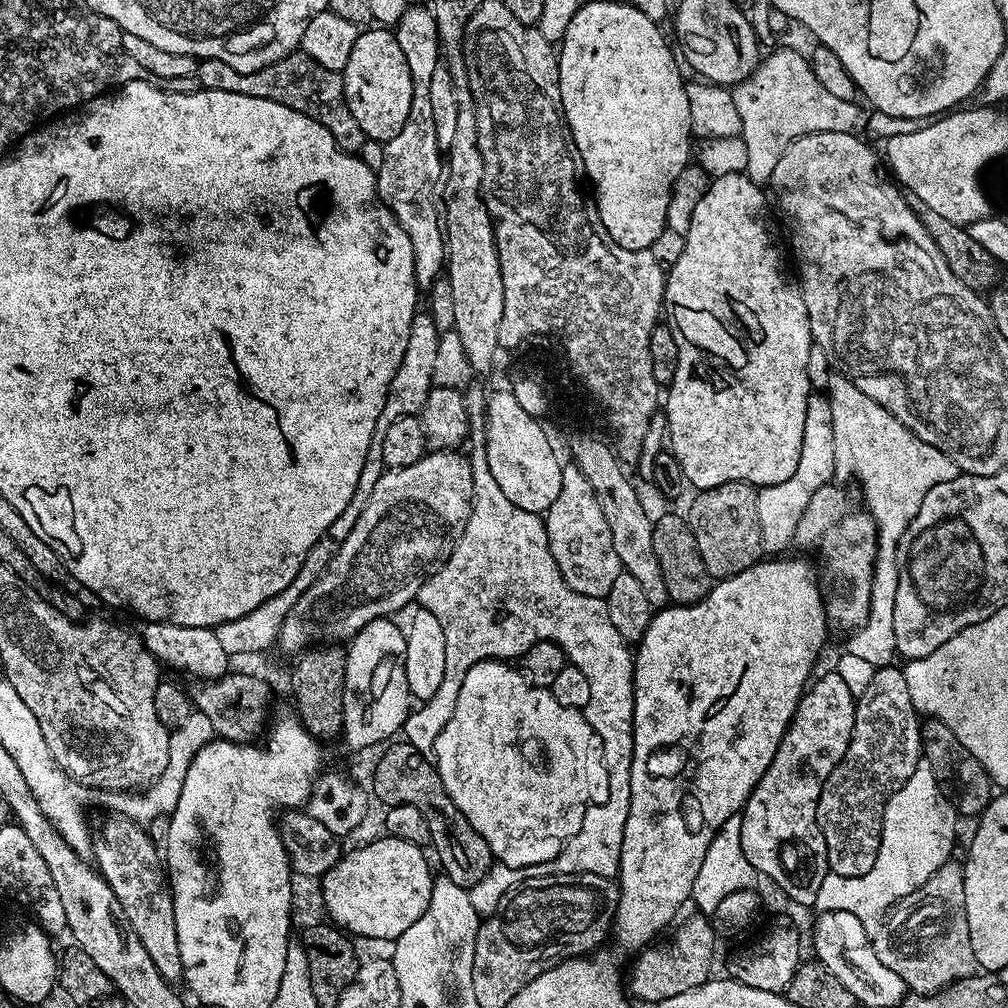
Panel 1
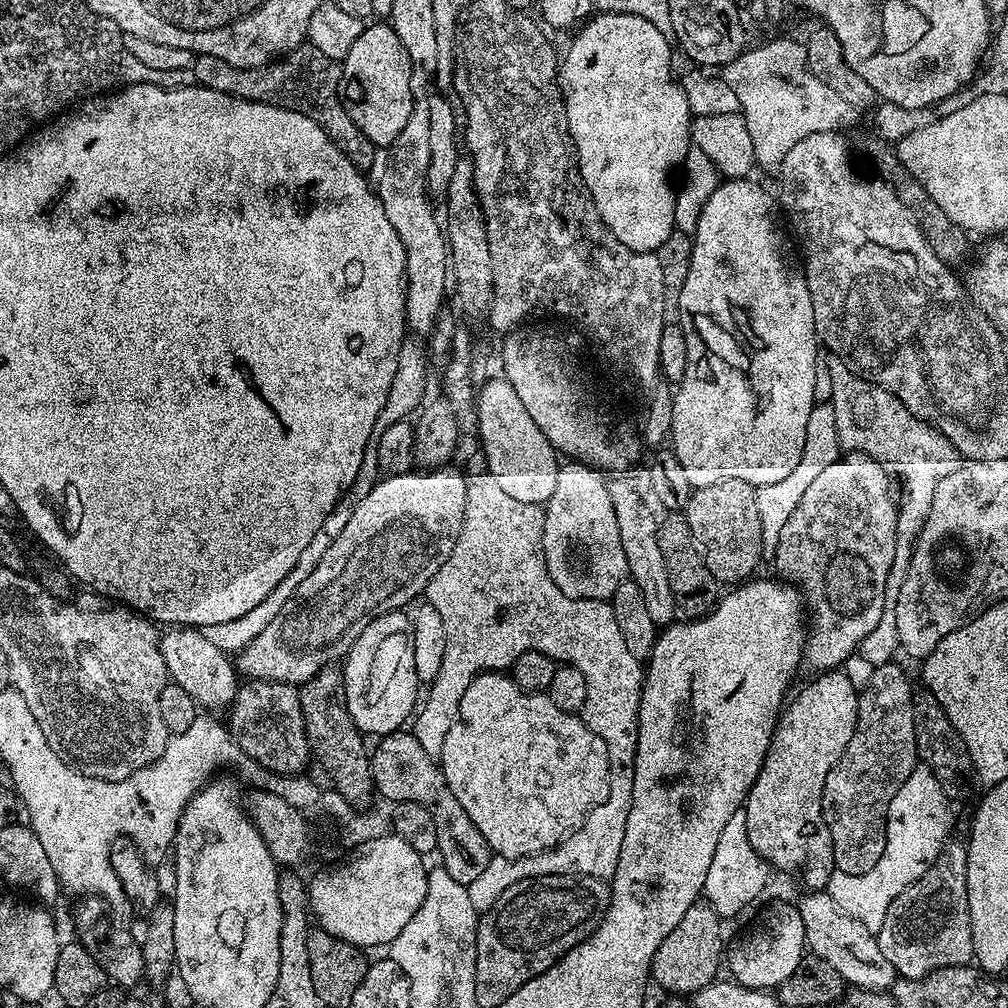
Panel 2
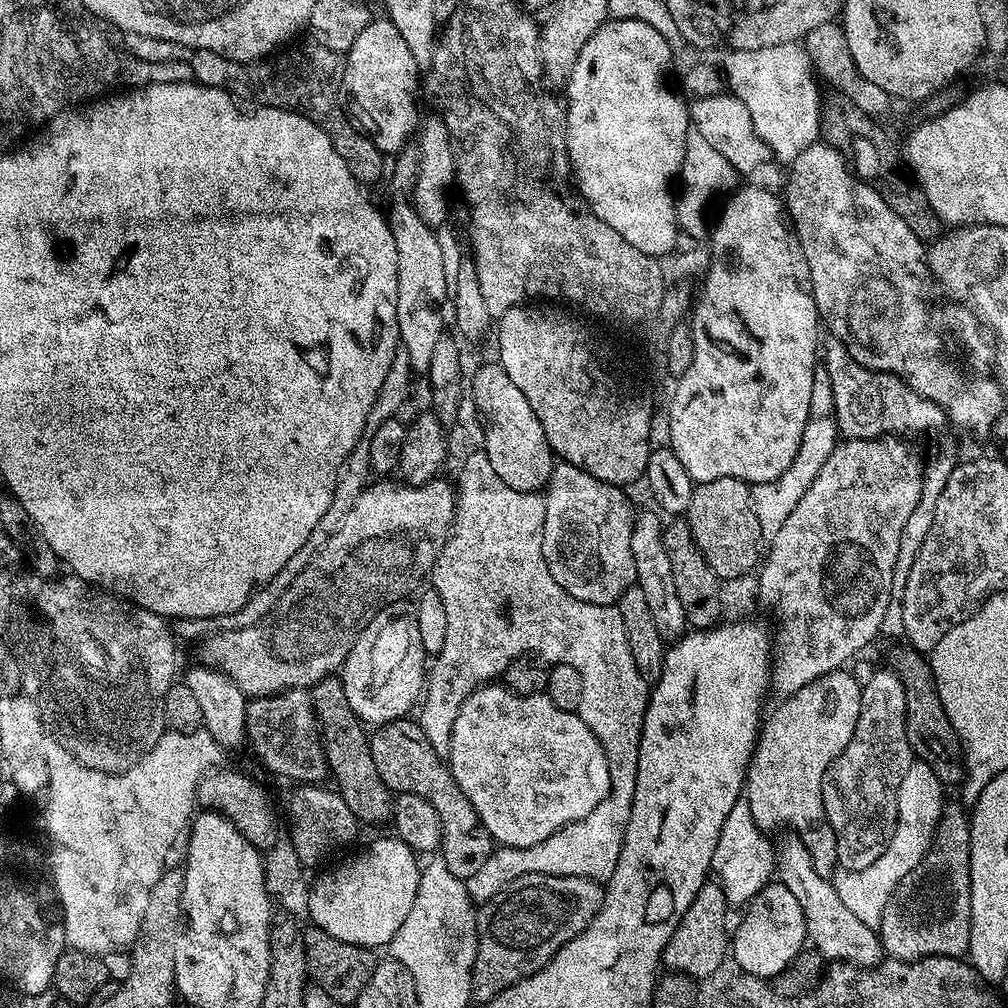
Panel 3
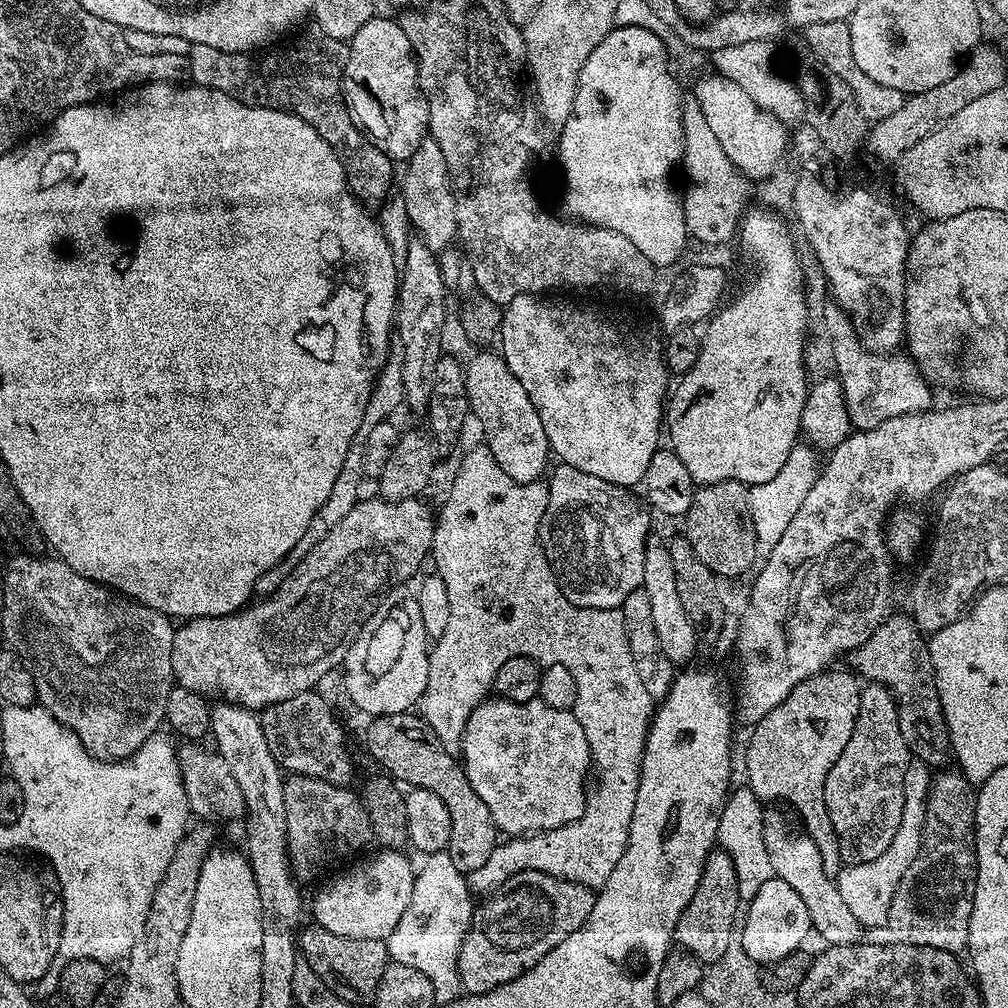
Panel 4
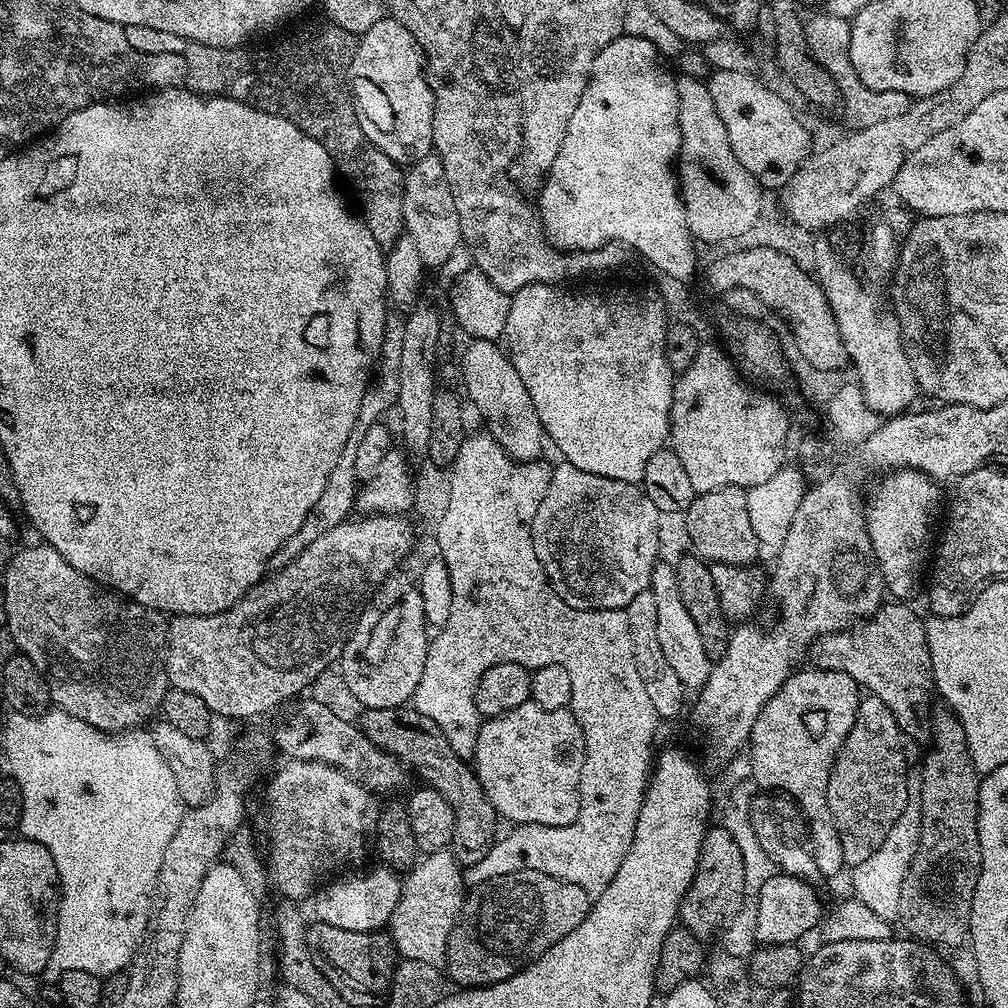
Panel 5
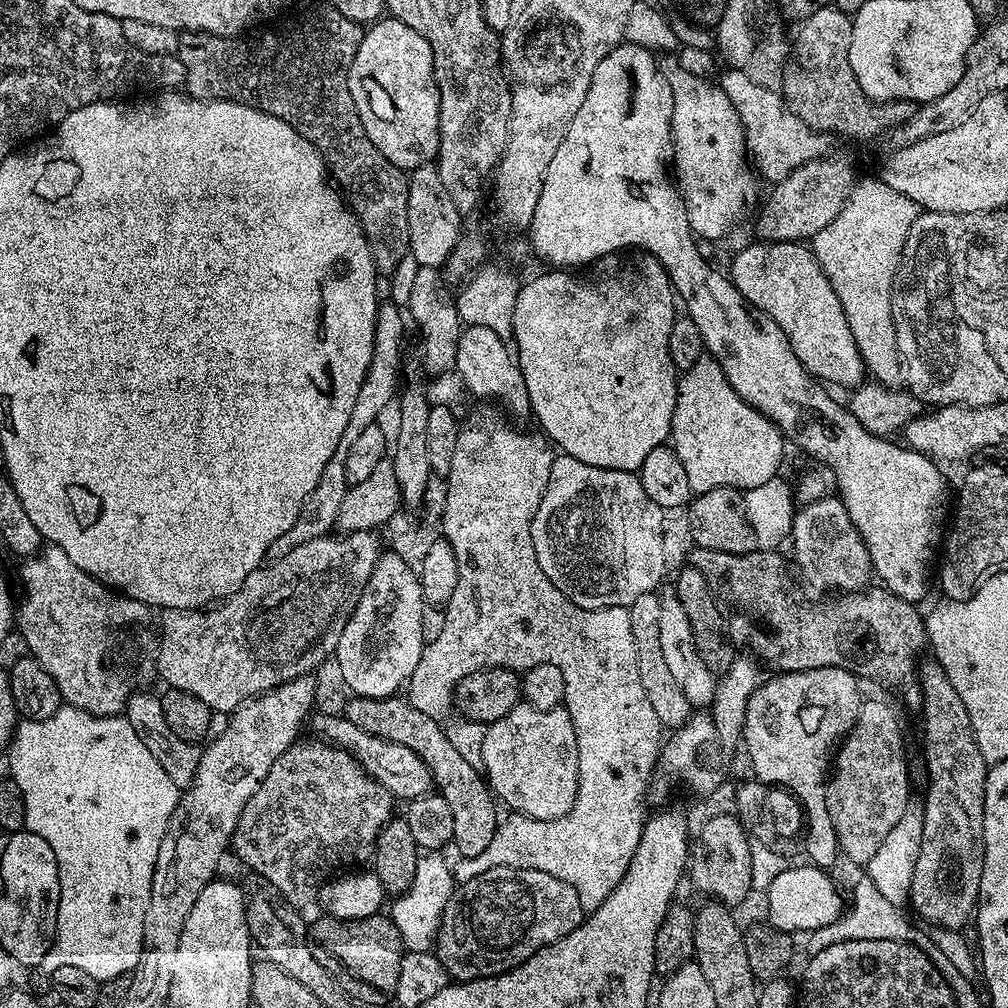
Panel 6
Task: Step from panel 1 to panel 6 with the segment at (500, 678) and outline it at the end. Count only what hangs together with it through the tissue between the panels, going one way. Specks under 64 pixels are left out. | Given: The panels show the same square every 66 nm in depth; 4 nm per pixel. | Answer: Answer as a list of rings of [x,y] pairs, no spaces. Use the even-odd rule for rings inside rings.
[[[521,702],[483,732],[479,763],[499,803],[534,819],[567,816],[578,790],[578,738],[567,707],[538,710]]]

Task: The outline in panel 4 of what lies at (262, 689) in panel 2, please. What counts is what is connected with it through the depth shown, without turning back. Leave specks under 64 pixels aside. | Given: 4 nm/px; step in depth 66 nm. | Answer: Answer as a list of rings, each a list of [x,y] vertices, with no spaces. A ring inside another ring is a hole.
[[[313,690],[294,694],[286,702],[278,702],[259,713],[262,734],[270,754],[285,773],[294,776],[309,776],[341,786],[351,785],[352,756],[344,741],[344,730],[336,721],[332,708]]]

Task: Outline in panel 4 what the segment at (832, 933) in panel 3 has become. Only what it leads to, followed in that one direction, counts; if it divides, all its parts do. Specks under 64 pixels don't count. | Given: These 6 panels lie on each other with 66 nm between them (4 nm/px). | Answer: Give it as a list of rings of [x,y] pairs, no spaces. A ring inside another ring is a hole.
[[[768,822],[764,825],[766,854],[770,854],[770,866],[775,879],[787,882],[790,890],[794,890],[798,893],[798,898],[806,902],[806,910],[810,910],[812,932],[820,935],[825,945],[861,943],[862,925],[858,922],[858,918],[854,918],[854,913],[846,907],[842,894],[838,894],[835,879],[828,876],[826,870],[822,870],[818,846],[814,846],[814,842],[807,834],[797,832],[792,832],[788,824]]]

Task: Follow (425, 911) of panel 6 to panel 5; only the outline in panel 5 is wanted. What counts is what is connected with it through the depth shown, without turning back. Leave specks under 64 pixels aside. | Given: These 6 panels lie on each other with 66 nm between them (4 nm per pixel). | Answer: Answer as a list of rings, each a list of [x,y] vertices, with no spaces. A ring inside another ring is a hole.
[[[451,851],[429,852],[411,865],[408,874],[403,877],[400,901],[394,906],[390,921],[392,944],[405,960],[439,965],[446,954],[452,927],[464,906],[466,883],[461,865],[457,864]]]

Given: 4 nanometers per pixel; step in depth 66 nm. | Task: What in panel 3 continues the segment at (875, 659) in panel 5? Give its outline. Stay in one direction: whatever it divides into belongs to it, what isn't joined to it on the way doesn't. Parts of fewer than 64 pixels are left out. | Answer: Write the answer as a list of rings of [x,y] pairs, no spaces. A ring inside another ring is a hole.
[[[911,646],[903,647],[893,654],[890,668],[900,676],[906,690],[906,738],[912,747],[912,755],[919,763],[930,766],[941,784],[960,784],[966,780],[964,746],[942,706],[942,698],[938,698],[932,665],[925,653],[918,652]]]

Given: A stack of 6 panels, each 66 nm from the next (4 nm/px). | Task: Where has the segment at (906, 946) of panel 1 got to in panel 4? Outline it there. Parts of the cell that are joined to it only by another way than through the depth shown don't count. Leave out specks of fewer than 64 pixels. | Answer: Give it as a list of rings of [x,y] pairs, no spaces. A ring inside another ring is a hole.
[[[948,770],[937,771],[928,787],[924,837],[920,839],[920,849],[914,862],[910,862],[906,874],[902,874],[894,890],[886,932],[898,944],[934,946],[938,950],[960,954],[968,946],[970,914],[976,885],[976,792],[963,772],[944,771]]]

